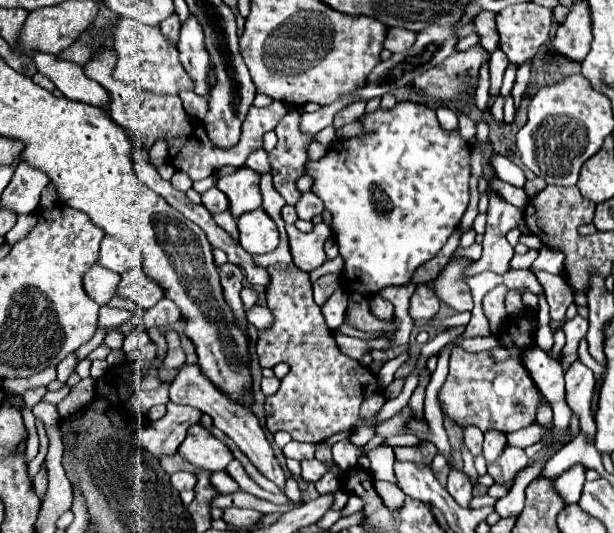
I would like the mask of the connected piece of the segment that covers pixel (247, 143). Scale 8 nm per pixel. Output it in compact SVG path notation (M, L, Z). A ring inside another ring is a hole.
M107 43L83 69L85 73L95 79L97 83L101 83L109 95L111 95L111 105L109 105L109 115L127 131L131 131L145 147L151 147L159 137L165 139L169 143L169 163L179 169L185 171L193 181L205 179L207 175L213 175L215 171L219 171L225 165L235 165L235 167L243 167L247 161L247 155L255 149L263 147L263 133L275 129L275 125L279 123L279 119L287 113L287 107L283 103L271 103L263 109L259 107L251 107L249 115L243 121L241 127L241 139L233 149L217 149L205 133L205 127L201 125L201 121L191 119L189 115L185 115L181 99L177 95L153 95L149 91L143 91L139 87L131 87L125 85L121 81L115 81L111 77L115 67L115 51L111 49L111 45Z

